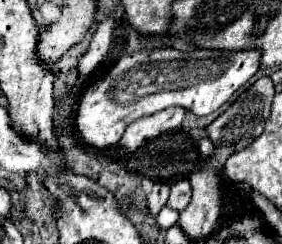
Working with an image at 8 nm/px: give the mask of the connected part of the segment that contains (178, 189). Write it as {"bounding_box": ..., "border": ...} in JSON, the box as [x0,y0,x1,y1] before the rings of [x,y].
{"bounding_box":[166,179,192,211],"border":[[[180,179],[172,185],[170,189],[170,199],[166,205],[170,205],[170,209],[176,209],[176,211],[182,211],[188,203],[190,203],[190,195],[192,195],[192,189],[190,189],[190,183],[188,179]]]}

